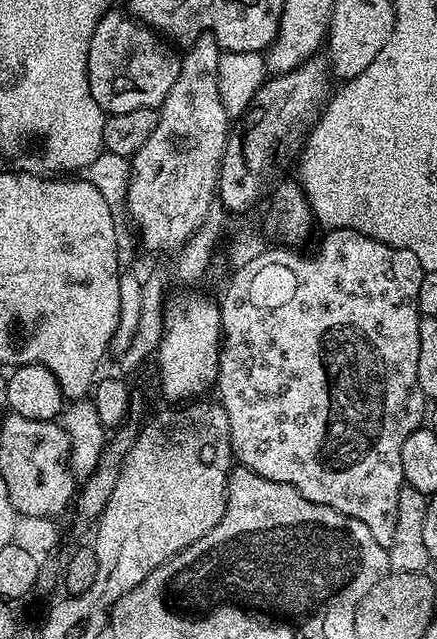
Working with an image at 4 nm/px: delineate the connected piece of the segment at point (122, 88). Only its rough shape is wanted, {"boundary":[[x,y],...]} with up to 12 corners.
{"boundary":[[121,12],[90,38],[90,94],[108,116],[159,109],[180,69]]}

